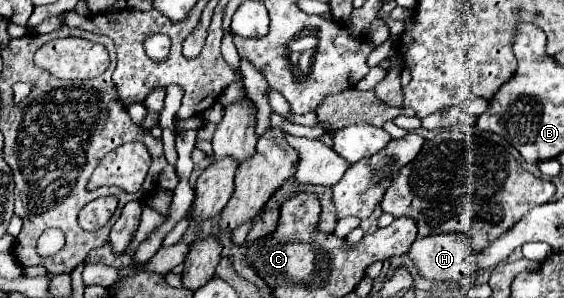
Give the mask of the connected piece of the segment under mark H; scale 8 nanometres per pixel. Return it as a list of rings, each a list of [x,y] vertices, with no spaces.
[[[459,232],[429,234],[425,238],[417,238],[409,248],[409,256],[415,262],[421,276],[425,276],[429,280],[457,282],[463,276],[469,276],[477,270],[477,254],[471,250],[471,238],[467,234],[459,234]]]

